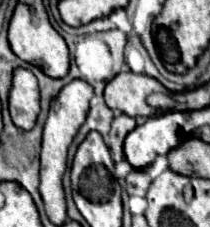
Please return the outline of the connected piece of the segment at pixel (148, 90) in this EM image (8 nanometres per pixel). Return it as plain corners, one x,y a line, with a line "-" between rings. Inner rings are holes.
119,72
105,86
105,102
109,108
119,110
131,118
135,116
153,116
155,108
149,106
147,96
153,92
167,94
165,86
151,76
135,72

